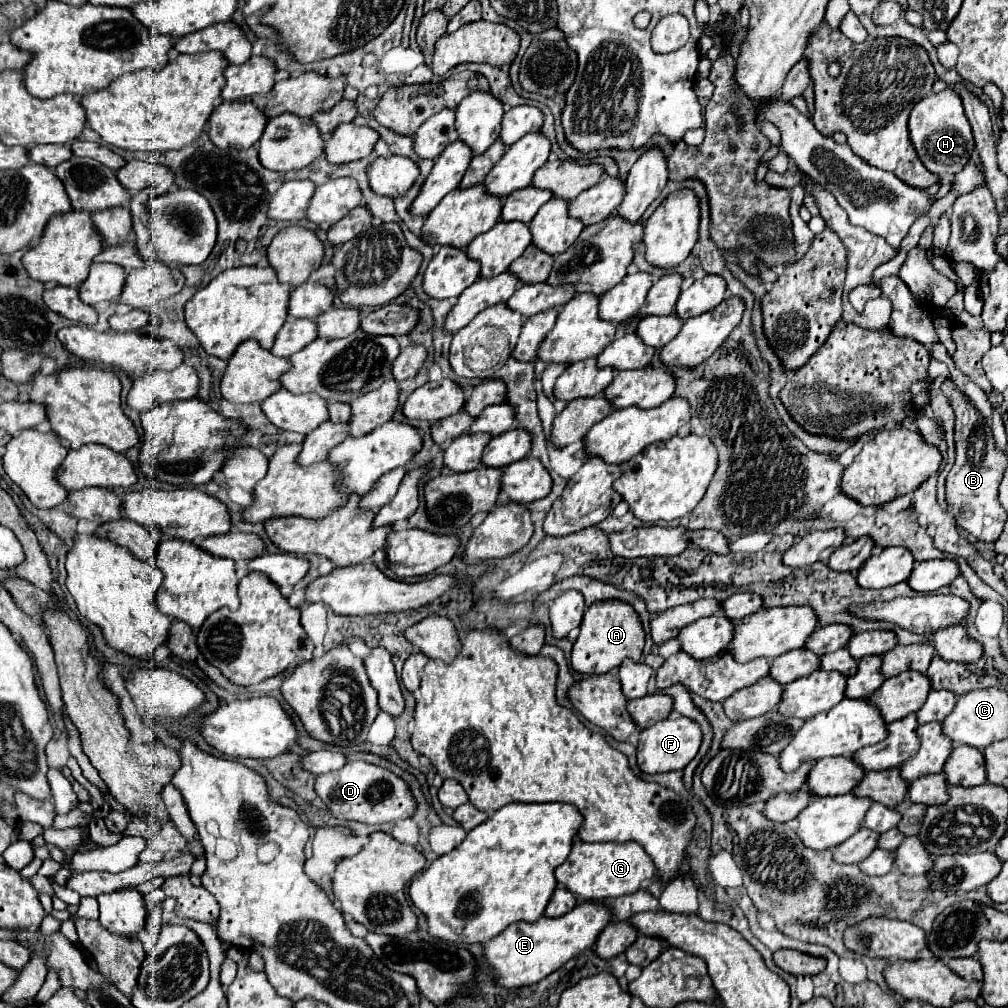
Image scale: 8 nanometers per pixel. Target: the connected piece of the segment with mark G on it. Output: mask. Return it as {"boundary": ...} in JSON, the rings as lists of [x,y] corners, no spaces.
{"boundary":[[[576,840],[574,848],[564,864],[560,864],[554,874],[560,884],[564,884],[574,896],[582,900],[606,900],[636,892],[640,884],[654,878],[656,866],[644,852],[644,848],[634,842],[582,842]]]}

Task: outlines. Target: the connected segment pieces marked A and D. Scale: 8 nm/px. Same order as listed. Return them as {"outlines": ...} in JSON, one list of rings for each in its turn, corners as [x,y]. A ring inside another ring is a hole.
{"outlines":[[[[600,600],[588,606],[584,612],[580,636],[572,648],[572,668],[580,674],[606,674],[608,670],[620,666],[624,658],[632,658],[634,662],[638,662],[642,658],[644,640],[646,632],[632,604],[624,600]]],[[[348,762],[342,770],[320,774],[316,780],[316,792],[336,818],[366,824],[394,824],[398,820],[410,818],[418,808],[406,780],[386,768],[368,762]]]]}

